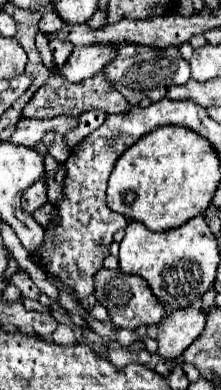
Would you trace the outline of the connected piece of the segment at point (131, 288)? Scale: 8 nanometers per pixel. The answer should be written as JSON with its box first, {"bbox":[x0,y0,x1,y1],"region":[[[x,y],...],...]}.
{"bbox":[96,270,166,330],"region":[[[100,270],[96,274],[96,298],[102,306],[108,308],[108,312],[112,314],[112,322],[118,328],[128,328],[134,330],[140,324],[150,326],[150,324],[160,324],[162,318],[166,316],[166,308],[164,304],[160,304],[156,300],[156,296],[152,296],[152,290],[148,288],[148,282],[140,276],[134,274],[124,274],[120,270]]]}

